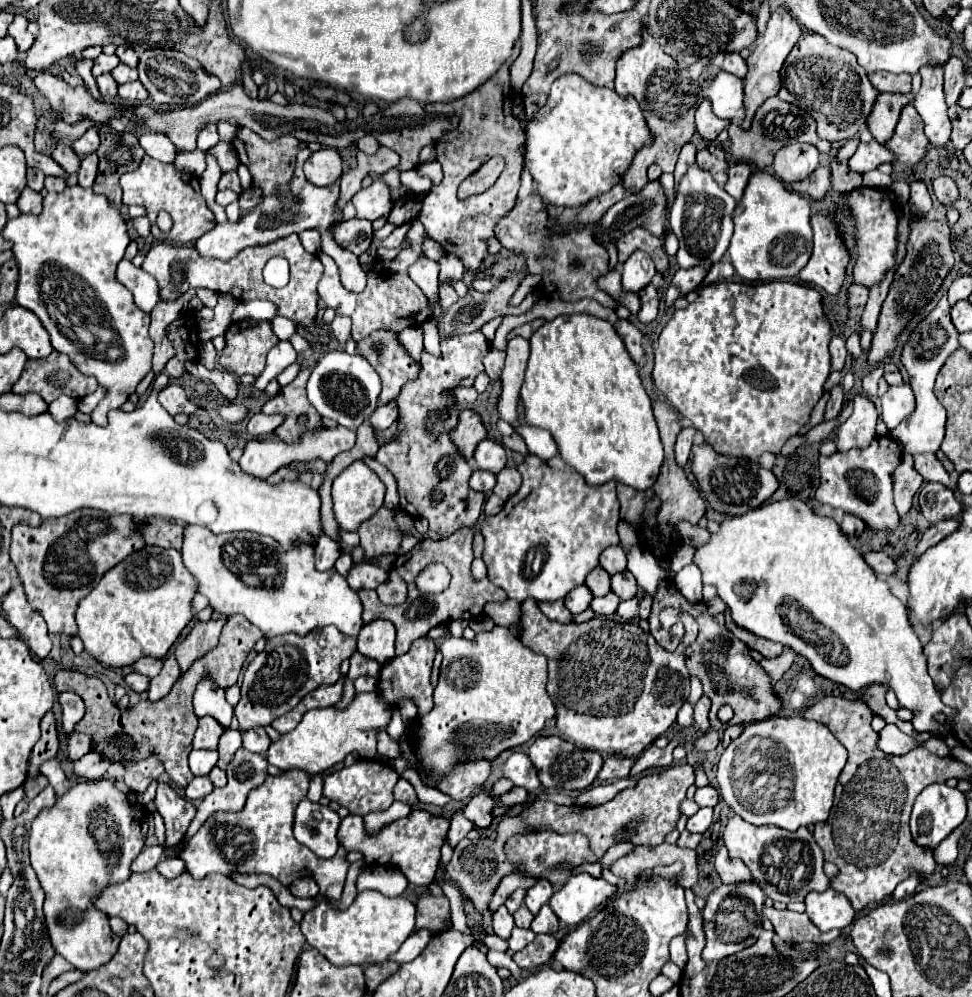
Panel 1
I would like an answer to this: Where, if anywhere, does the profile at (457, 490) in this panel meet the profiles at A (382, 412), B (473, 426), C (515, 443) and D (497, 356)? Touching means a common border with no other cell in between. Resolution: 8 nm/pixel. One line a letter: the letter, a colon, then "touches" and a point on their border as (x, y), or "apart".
A: touches (398, 409)
B: touches (454, 444)
C: apart
D: touches (483, 357)

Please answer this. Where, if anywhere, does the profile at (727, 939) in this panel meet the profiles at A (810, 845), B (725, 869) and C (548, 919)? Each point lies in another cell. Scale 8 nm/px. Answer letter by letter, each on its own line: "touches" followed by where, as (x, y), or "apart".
A: touches (760, 888)
B: touches (737, 884)
C: apart

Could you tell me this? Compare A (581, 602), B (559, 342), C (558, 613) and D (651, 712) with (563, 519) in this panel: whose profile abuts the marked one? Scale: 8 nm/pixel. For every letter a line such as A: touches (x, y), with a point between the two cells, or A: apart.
A: touches (573, 589)
B: touches (582, 474)
C: touches (551, 602)
D: touches (530, 597)

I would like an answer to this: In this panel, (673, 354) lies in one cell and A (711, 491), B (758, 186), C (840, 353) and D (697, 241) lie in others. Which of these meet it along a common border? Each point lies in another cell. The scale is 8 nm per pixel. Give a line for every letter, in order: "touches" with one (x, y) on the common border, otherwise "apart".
A: touches (728, 455)
B: touches (772, 280)
C: touches (830, 353)
D: apart

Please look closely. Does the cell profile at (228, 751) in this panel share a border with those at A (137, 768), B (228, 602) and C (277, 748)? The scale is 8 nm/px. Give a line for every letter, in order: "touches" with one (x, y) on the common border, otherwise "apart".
A: apart
B: apart
C: apart

